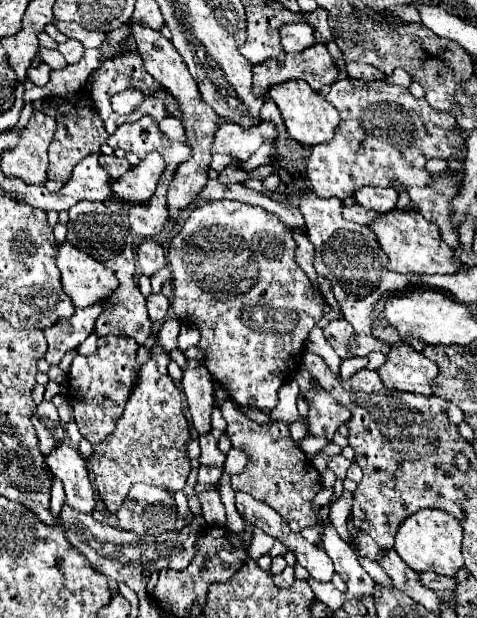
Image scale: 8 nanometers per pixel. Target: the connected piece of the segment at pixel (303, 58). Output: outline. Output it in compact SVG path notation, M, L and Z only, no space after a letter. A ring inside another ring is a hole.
M314 44L296 56L280 54L280 58L272 58L272 62L262 62L260 66L254 66L252 72L252 88L256 90L256 94L266 94L268 86L294 78L308 82L312 90L320 90L334 84L340 74L326 44Z

